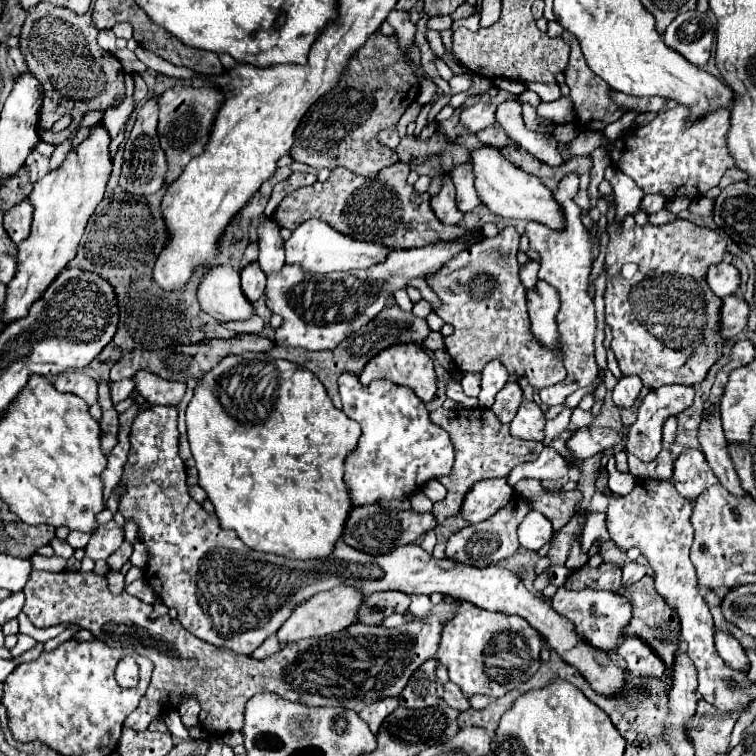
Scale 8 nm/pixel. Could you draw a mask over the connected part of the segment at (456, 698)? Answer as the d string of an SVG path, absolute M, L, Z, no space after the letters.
M448 681L446 685L444 685L444 697L442 697L450 707L454 707L454 709L458 709L458 711L466 711L466 709L470 709L470 701L468 701L468 697L464 695L464 693L460 693L460 689L452 683L452 681Z

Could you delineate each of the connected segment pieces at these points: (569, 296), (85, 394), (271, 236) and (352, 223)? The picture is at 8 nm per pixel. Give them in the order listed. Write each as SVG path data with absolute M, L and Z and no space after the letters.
M568 173L556 187L554 199L564 213L564 229L548 229L536 221L526 223L526 235L530 239L530 249L538 251L542 257L538 277L550 283L560 295L560 311L558 311L558 331L562 333L562 349L566 353L566 379L540 389L540 399L546 405L562 405L564 399L576 389L588 387L598 377L598 365L594 359L594 337L596 337L596 315L594 301L588 293L590 281L588 275L592 271L592 235L582 225L582 209L574 203L574 195L578 193L578 173Z
M64 371L64 373L60 373L56 377L56 381L54 381L54 387L58 391L74 393L74 395L82 397L88 405L94 405L98 401L98 393L96 393L98 383L92 377L80 373L80 371Z
M266 219L258 227L258 243L260 243L260 257L258 263L264 273L278 273L284 265L284 241L278 233L278 225L272 219Z
M406 163L390 165L372 177L356 175L344 167L336 167L328 181L316 181L314 185L302 187L284 197L274 213L274 221L280 227L288 227L294 231L302 221L316 217L326 221L342 235L348 235L356 241L370 241L388 249L422 247L438 239L448 241L462 237L468 229L440 223L428 205L430 195L416 193L414 187L406 181L408 173L410 167Z

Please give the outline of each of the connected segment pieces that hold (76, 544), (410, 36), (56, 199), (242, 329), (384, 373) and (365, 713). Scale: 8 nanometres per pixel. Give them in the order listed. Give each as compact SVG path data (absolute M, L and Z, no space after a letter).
M70 531L70 535L68 535L68 543L74 547L74 549L84 549L86 547L86 543L88 543L88 539L90 539L90 533L82 533L82 531Z
M392 11L386 19L394 31L396 31L396 39L398 39L398 47L408 51L412 45L414 45L414 33L416 33L416 27L410 23L410 17L408 13L402 13L402 11Z
M102 123L92 125L88 137L78 147L70 149L62 165L34 183L34 189L28 195L28 201L34 207L32 231L28 239L18 245L18 271L8 285L6 311L2 315L4 323L24 317L30 305L42 295L42 291L46 291L50 281L54 281L68 261L74 259L84 227L96 205L102 201L112 173L110 141L110 133Z
M254 315L248 321L230 321L230 323L226 323L226 327L236 331L236 333L256 333L258 335L264 327L264 321L258 315Z
M398 343L394 347L384 349L376 357L372 357L366 363L366 367L362 369L360 381L362 381L362 385L368 385L372 379L388 379L388 381L398 383L398 385L408 385L410 389L414 389L414 393L424 403L428 403L436 393L436 373L432 367L432 359L428 357L428 353L418 343Z
M386 697L386 701L378 701L376 705L368 705L366 709L362 709L362 711L360 711L360 717L368 723L370 731L376 735L378 729L380 729L380 725L382 725L382 721L384 721L396 707L398 707L398 699Z

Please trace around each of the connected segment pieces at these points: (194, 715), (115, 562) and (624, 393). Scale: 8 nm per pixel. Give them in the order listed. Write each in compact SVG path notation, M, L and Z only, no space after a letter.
M194 699L182 701L182 705L178 707L178 713L182 717L182 723L186 729L192 729L198 725L198 713L200 713L200 705Z
M122 543L122 547L120 547L114 555L110 555L110 559L108 559L108 567L110 567L112 571L120 571L120 567L130 559L130 555L132 555L132 545Z
M634 375L622 377L622 379L616 383L614 391L612 391L612 401L614 401L614 405L620 407L620 409L632 407L634 401L638 399L640 389L642 389L640 377L634 377Z

